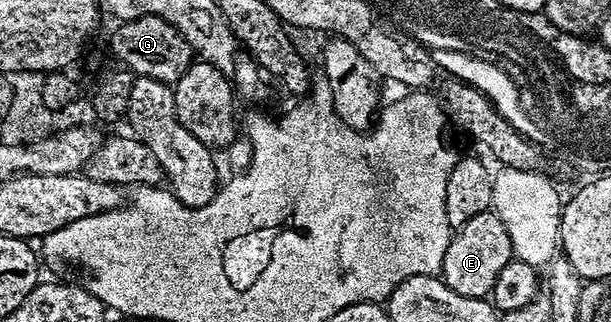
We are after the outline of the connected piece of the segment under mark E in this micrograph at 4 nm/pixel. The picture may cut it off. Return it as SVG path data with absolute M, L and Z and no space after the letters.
M490 209L474 216L474 220L459 227L451 235L442 279L460 296L487 299L494 288L494 280L498 280L498 272L502 272L502 268L513 261L510 232L506 232L506 224L497 216L495 209Z

